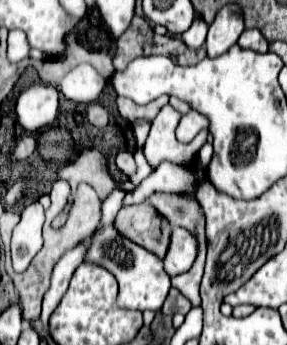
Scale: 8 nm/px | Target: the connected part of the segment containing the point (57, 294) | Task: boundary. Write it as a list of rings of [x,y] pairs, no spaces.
[[[92,235],[86,237],[84,241],[80,241],[78,245],[74,245],[74,249],[68,249],[68,251],[58,259],[58,263],[54,265],[52,283],[50,283],[50,289],[48,289],[46,295],[44,295],[44,301],[42,301],[42,323],[44,323],[44,327],[48,327],[48,317],[50,317],[50,313],[56,309],[58,301],[60,301],[62,295],[66,293],[68,283],[70,283],[70,279],[72,279],[72,273],[74,273],[76,267],[84,261],[86,251],[88,251],[88,247],[90,247],[90,241],[92,241]]]

